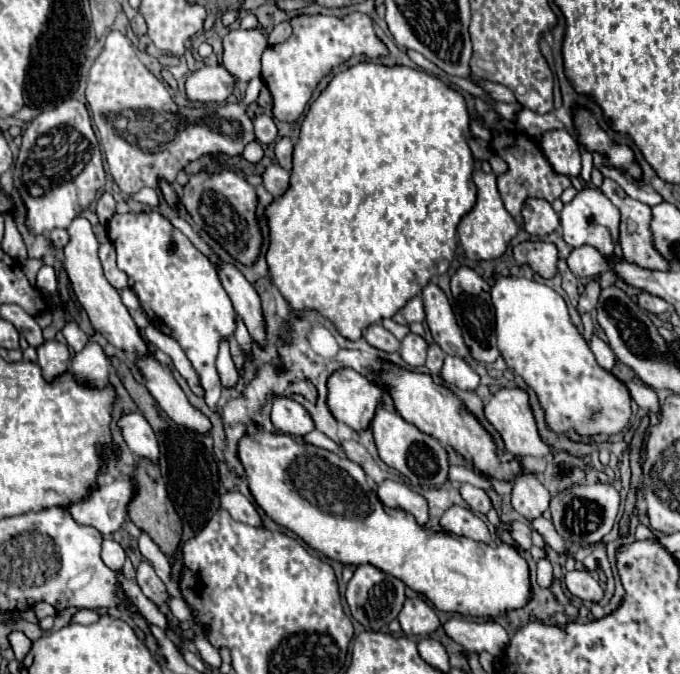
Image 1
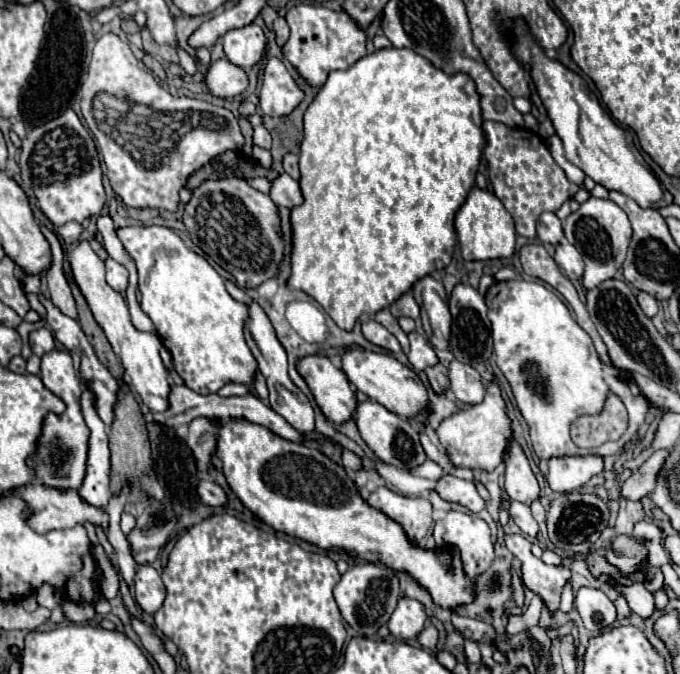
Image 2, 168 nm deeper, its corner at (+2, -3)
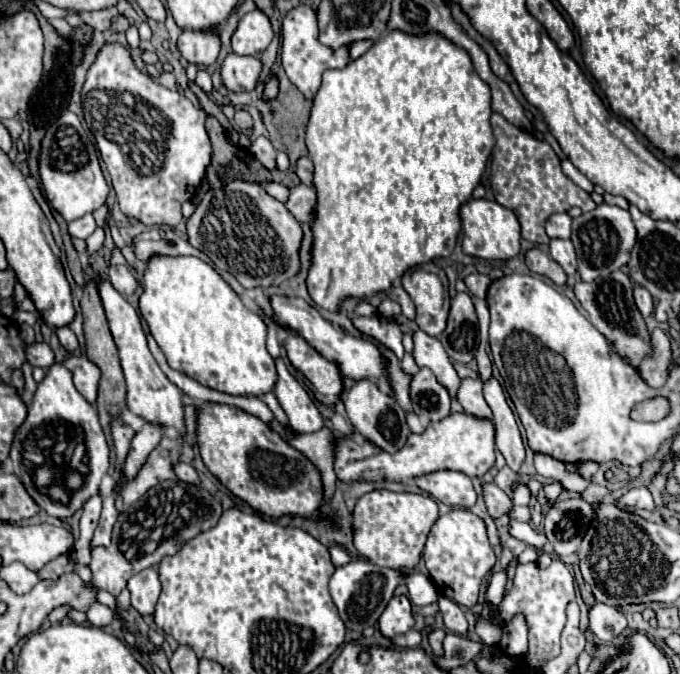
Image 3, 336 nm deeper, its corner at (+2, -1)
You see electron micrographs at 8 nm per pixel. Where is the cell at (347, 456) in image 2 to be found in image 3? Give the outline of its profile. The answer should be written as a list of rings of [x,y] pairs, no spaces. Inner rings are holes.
[[[431,472],[427,476],[415,478],[415,484],[447,506],[471,508],[477,500],[477,492],[471,484],[471,478],[463,472]]]

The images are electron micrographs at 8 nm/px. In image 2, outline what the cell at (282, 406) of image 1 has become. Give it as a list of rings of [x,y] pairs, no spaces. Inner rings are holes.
[[[249,302],[249,320],[245,322],[245,340],[257,360],[257,366],[261,370],[261,374],[267,380],[267,388],[269,388],[269,406],[281,414],[295,430],[299,430],[301,434],[309,434],[315,428],[313,422],[313,408],[309,404],[309,400],[305,398],[305,394],[291,382],[291,378],[287,376],[287,354],[281,346],[281,342],[275,336],[275,330],[267,318],[267,314],[263,312],[263,308],[257,302]]]

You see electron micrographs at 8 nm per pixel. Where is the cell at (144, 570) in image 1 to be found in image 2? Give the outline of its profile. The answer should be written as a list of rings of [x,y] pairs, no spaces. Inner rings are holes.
[[[151,564],[137,568],[135,600],[147,614],[155,614],[165,602],[165,584],[161,580],[161,574]]]

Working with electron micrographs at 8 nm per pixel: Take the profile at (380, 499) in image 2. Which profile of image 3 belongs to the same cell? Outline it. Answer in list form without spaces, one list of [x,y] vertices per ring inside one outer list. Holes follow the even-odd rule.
[[[373,490],[361,496],[353,510],[353,544],[357,552],[385,568],[413,570],[419,560],[431,526],[437,520],[437,502],[425,494],[395,494],[389,490]]]

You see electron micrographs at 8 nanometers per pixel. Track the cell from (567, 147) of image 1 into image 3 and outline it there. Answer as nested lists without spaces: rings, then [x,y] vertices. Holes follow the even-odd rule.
[[[563,160],[563,162],[561,162],[561,168],[563,168],[563,172],[565,172],[579,188],[583,188],[583,190],[589,192],[589,194],[593,192],[593,184],[591,184],[591,182],[589,182],[589,180],[587,180],[587,178],[585,178],[569,160]]]

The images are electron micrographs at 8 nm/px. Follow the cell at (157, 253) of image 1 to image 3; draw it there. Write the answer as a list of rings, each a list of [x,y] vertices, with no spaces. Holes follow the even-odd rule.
[[[155,256],[149,260],[143,282],[141,318],[147,322],[149,332],[173,370],[231,396],[263,396],[273,392],[277,372],[265,348],[267,326],[209,264],[195,256]]]

